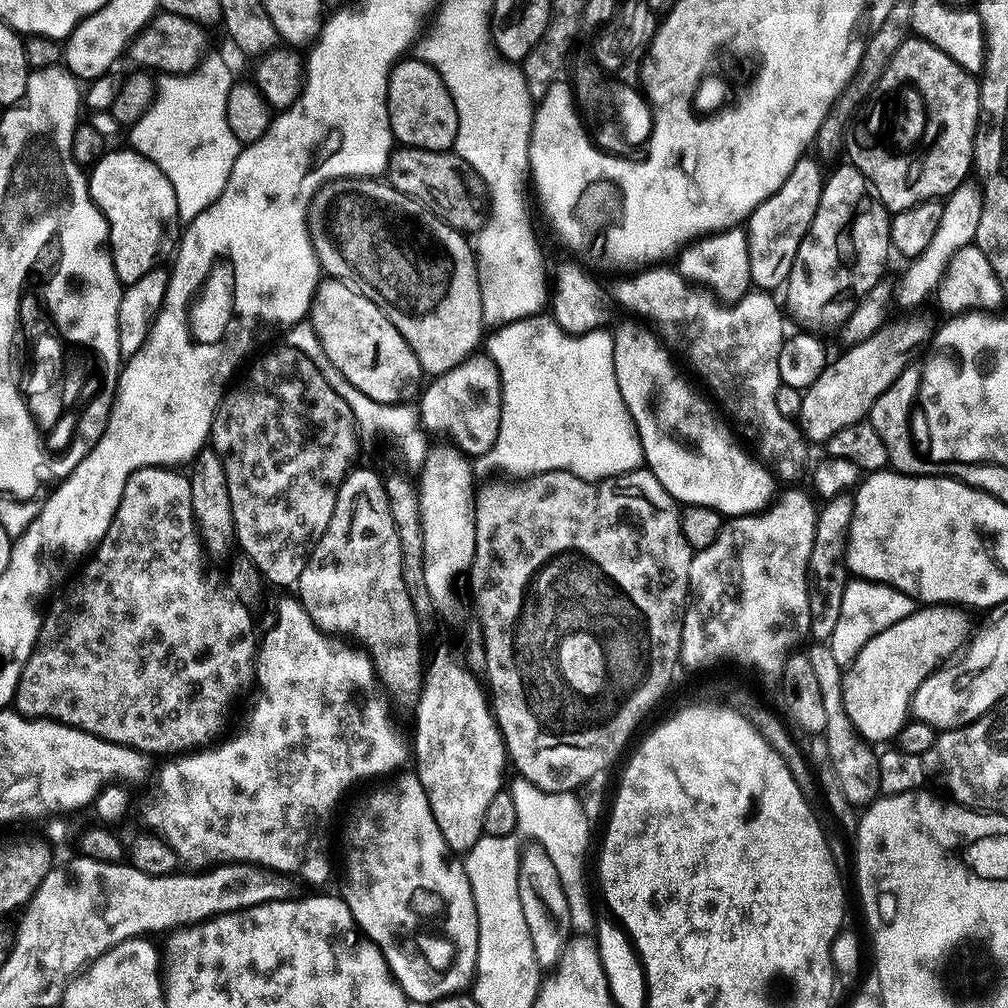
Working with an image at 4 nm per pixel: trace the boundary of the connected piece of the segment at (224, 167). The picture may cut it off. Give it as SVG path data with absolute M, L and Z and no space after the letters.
M205 55L203 59L190 72L182 72L179 74L164 74L156 80L156 96L152 99L152 104L146 110L146 114L142 114L142 118L138 118L136 124L131 125L127 143L132 151L142 154L146 158L150 158L150 162L154 162L162 170L162 174L166 174L166 178L170 178L170 186L174 186L174 198L178 202L178 214L181 221L187 222L198 218L198 214L202 214L202 210L206 210L206 206L210 206L222 194L222 190L226 186L226 182L230 178L230 170L234 166L234 162L238 158L241 150L241 142L238 138L234 138L234 130L230 130L230 122L226 122L226 98L228 91L232 89L234 77L228 69L228 64L220 56Z

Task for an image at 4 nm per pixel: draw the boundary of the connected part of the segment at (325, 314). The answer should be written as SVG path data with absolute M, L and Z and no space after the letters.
M324 278L312 296L310 319L326 358L346 382L376 402L399 404L405 398L415 397L421 387L422 371L414 350L394 328L379 303L371 295L363 296L352 287L356 286L343 280Z

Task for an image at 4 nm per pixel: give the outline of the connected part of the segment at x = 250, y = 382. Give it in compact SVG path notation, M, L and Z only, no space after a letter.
M281 347L266 353L237 388L225 391L212 420L210 444L226 470L239 551L252 560L269 585L295 585L314 546L330 526L338 490L354 467L358 433L350 406L330 386L315 362L296 348Z

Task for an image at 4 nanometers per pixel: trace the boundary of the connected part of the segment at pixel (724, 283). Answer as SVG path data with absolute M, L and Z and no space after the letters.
M740 226L692 241L679 253L674 267L688 283L707 290L717 300L729 306L741 300L753 287L748 237L745 229Z

